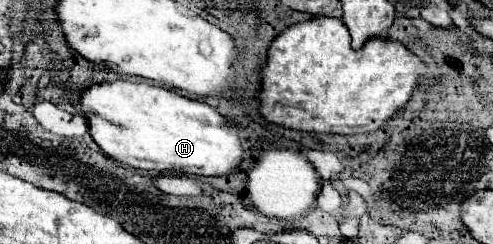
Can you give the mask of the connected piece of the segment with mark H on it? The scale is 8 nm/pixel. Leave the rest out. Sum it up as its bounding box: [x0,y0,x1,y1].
[82,79,244,175]

